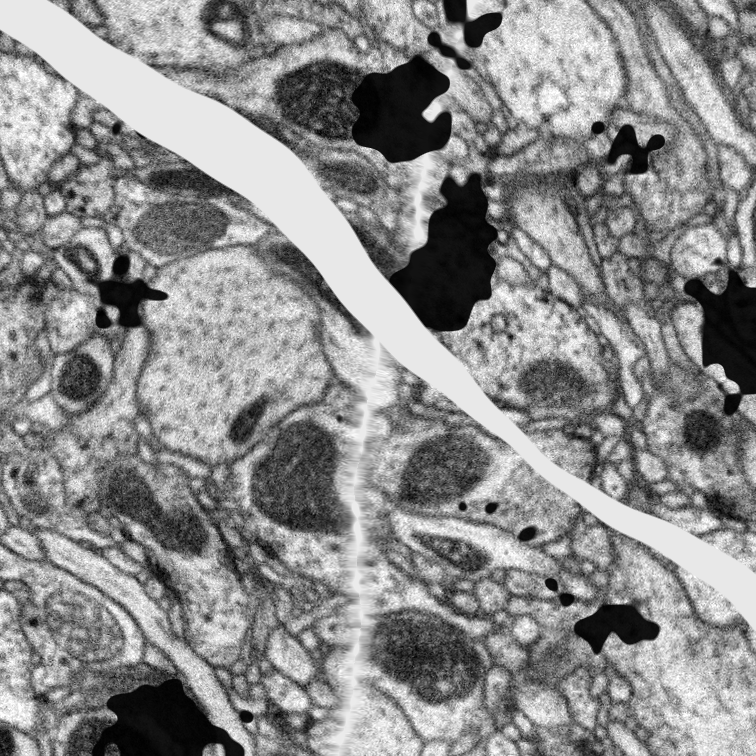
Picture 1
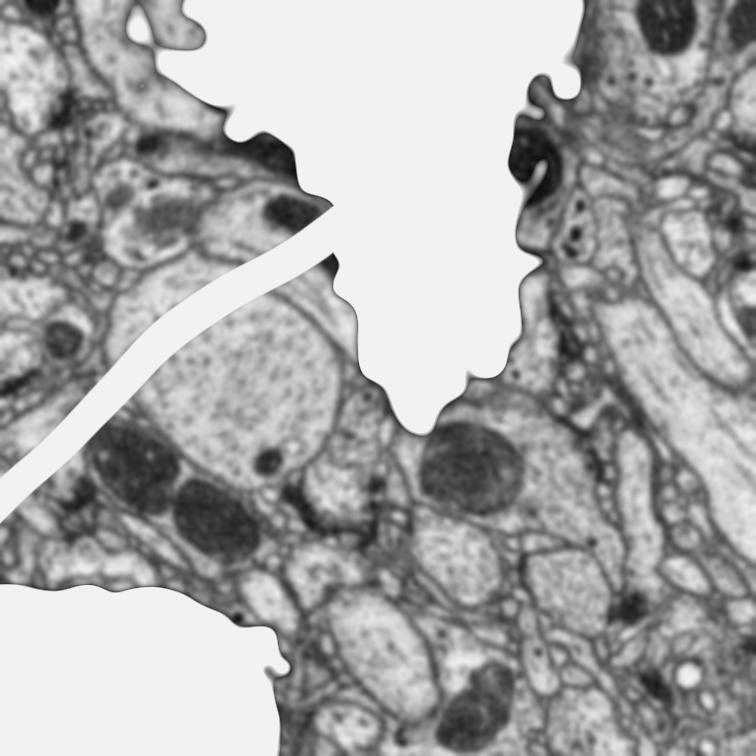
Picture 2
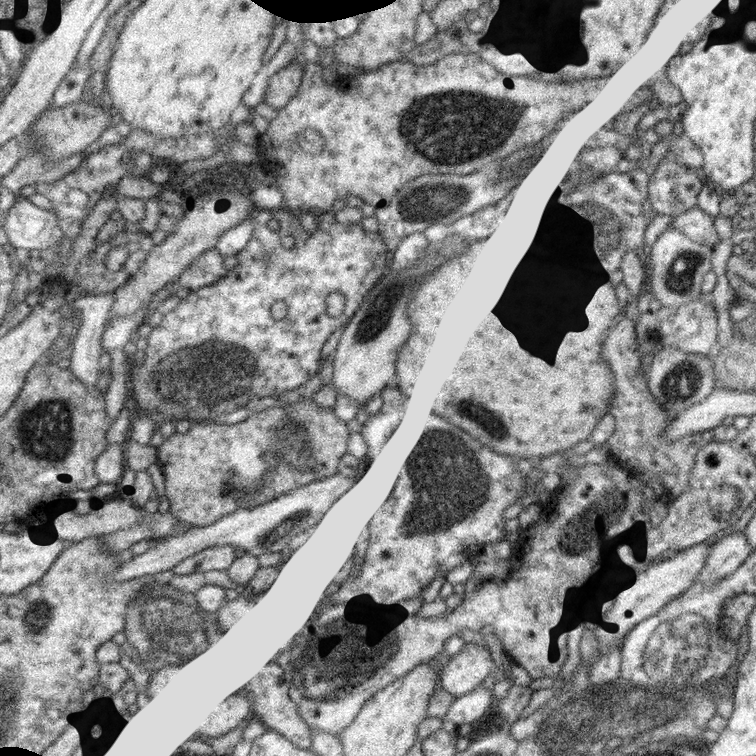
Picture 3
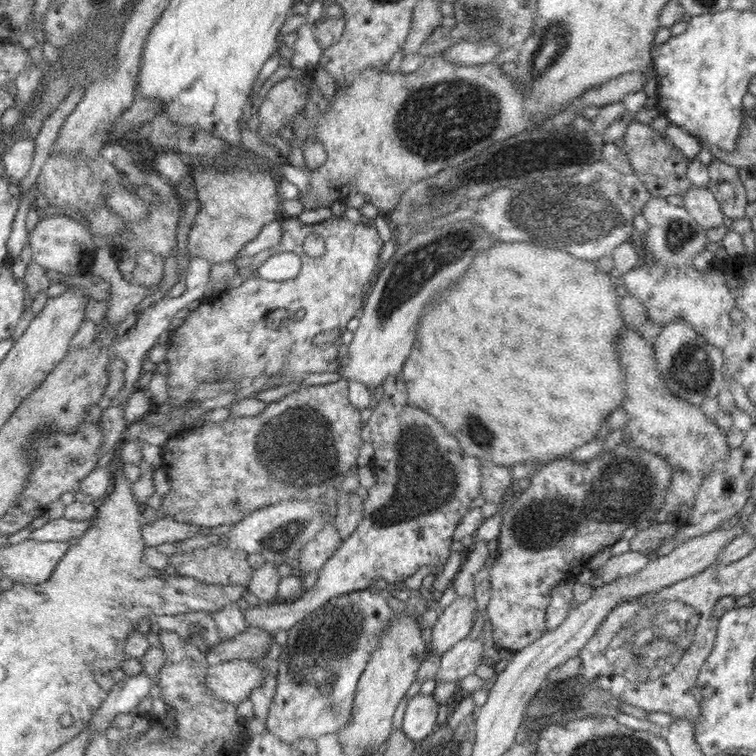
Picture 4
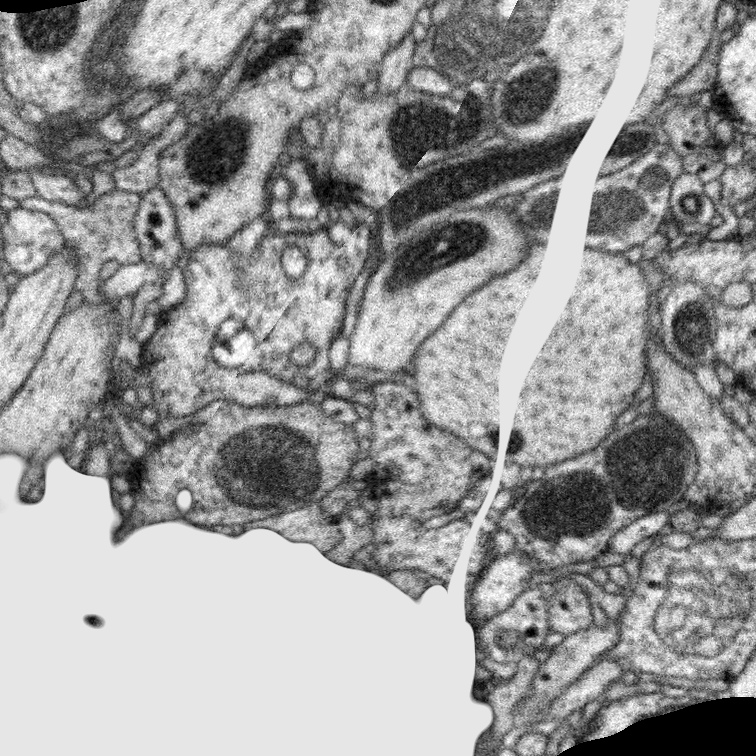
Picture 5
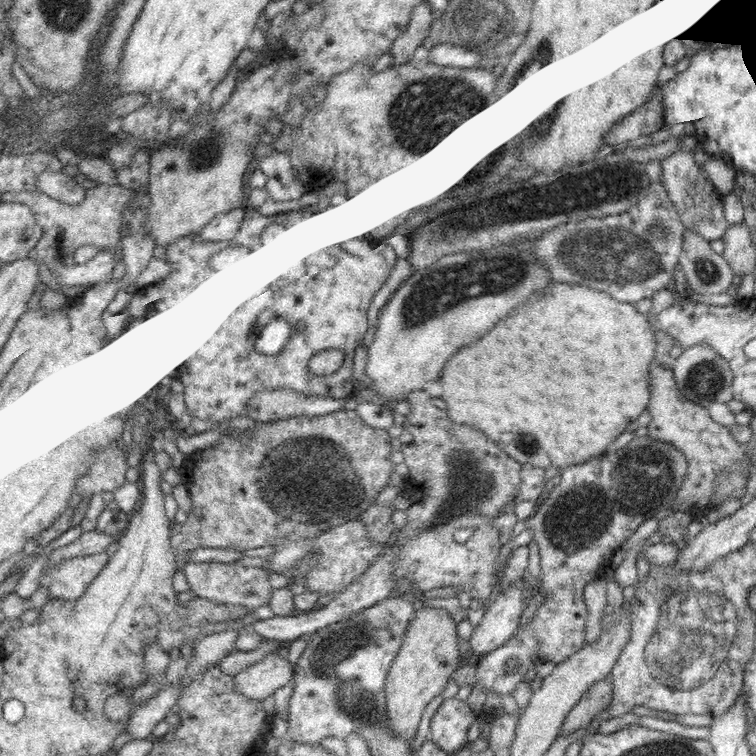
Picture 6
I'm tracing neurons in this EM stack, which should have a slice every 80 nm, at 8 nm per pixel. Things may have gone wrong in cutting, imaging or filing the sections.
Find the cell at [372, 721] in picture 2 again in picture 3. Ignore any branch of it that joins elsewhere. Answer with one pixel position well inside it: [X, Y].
[440, 748]

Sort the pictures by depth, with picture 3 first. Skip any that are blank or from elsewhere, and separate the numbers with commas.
3, 1, 4, 6, 5, 2

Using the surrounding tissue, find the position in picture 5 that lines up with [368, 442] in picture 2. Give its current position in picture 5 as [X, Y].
[387, 437]

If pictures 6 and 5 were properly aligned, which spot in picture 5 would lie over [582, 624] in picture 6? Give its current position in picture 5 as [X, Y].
[585, 602]

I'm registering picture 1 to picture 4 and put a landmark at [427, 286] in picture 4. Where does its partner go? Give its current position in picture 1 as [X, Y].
[304, 284]

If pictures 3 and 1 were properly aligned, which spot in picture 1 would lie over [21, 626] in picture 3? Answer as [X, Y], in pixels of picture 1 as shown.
[708, 667]

